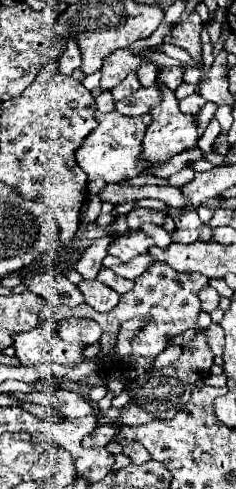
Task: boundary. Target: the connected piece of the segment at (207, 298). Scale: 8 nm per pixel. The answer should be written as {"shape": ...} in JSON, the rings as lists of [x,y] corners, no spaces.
{"shape":[[[204,287],[204,289],[200,291],[198,299],[200,299],[200,303],[202,303],[202,311],[210,313],[210,311],[214,311],[214,309],[218,307],[220,295],[218,295],[218,291],[216,291],[216,289],[212,289],[212,287]]]}

